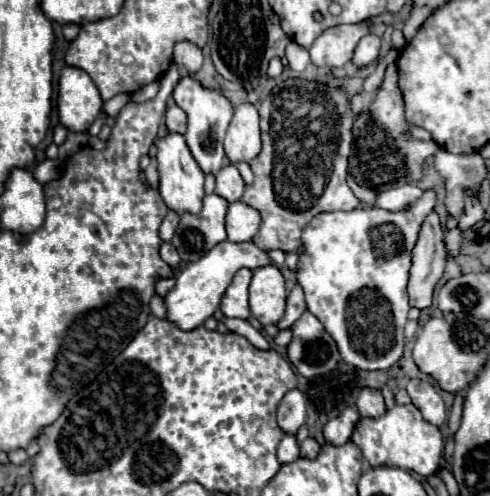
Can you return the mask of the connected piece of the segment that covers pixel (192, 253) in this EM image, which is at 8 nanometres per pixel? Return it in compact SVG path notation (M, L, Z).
M217 194L203 198L199 214L183 214L171 244L177 248L183 262L195 262L215 244L227 240L225 212L229 202Z

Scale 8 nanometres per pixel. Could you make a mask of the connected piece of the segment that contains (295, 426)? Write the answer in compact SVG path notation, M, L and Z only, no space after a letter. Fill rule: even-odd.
M289 390L283 400L277 406L277 424L279 428L289 434L295 436L297 430L305 424L307 420L307 410L305 410L305 398L301 390Z

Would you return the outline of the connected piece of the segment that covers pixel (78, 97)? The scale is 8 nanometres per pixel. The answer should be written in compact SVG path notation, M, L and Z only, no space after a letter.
M65 66L59 78L57 110L61 124L71 132L85 132L103 106L101 94L85 70Z

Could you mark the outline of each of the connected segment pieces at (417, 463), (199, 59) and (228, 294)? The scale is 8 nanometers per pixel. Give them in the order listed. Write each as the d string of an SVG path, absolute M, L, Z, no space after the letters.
M393 406L387 414L379 418L361 418L355 424L351 442L361 448L363 458L375 466L397 466L403 470L413 470L419 476L431 476L439 470L443 456L443 434L437 426L423 420L421 412L413 406Z
M177 42L175 44L175 52L173 52L173 62L177 62L183 70L187 70L189 74L195 74L201 64L203 64L203 52L199 46L195 46L193 42Z
M241 268L233 282L229 284L229 288L225 290L225 296L221 300L221 312L227 318L249 318L251 310L249 310L249 284L251 284L251 270Z

